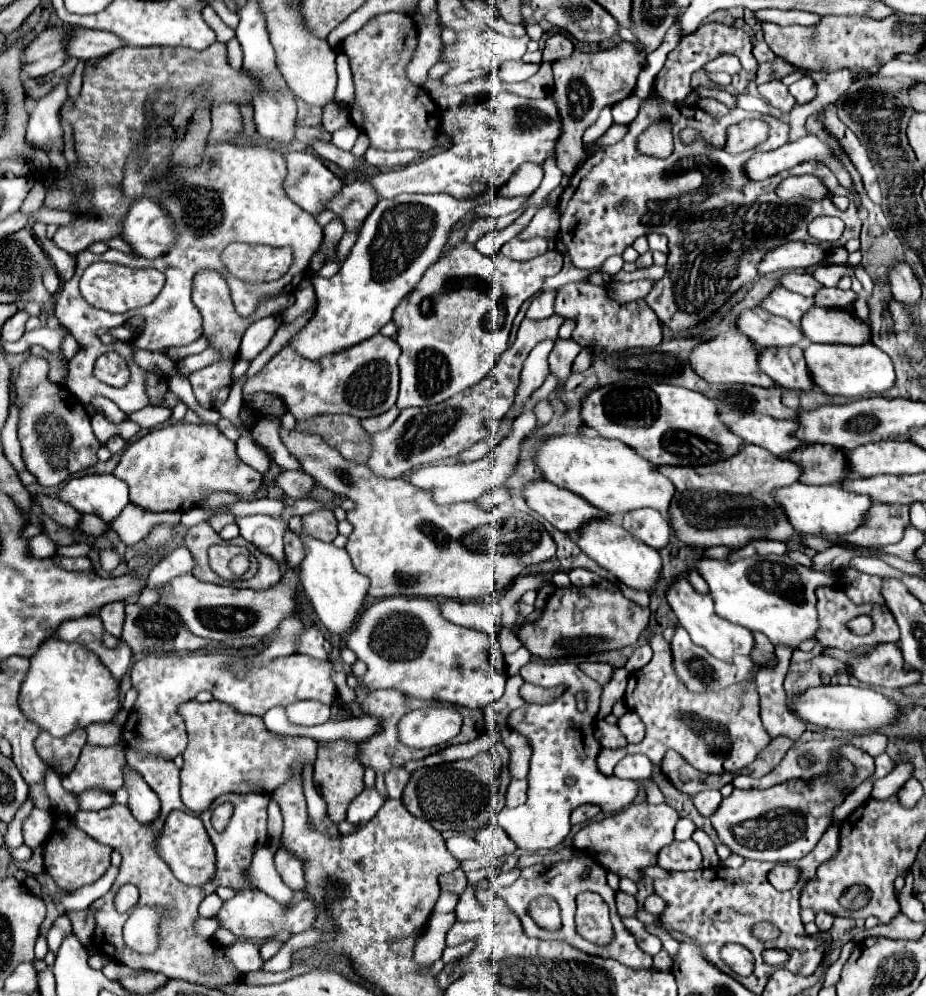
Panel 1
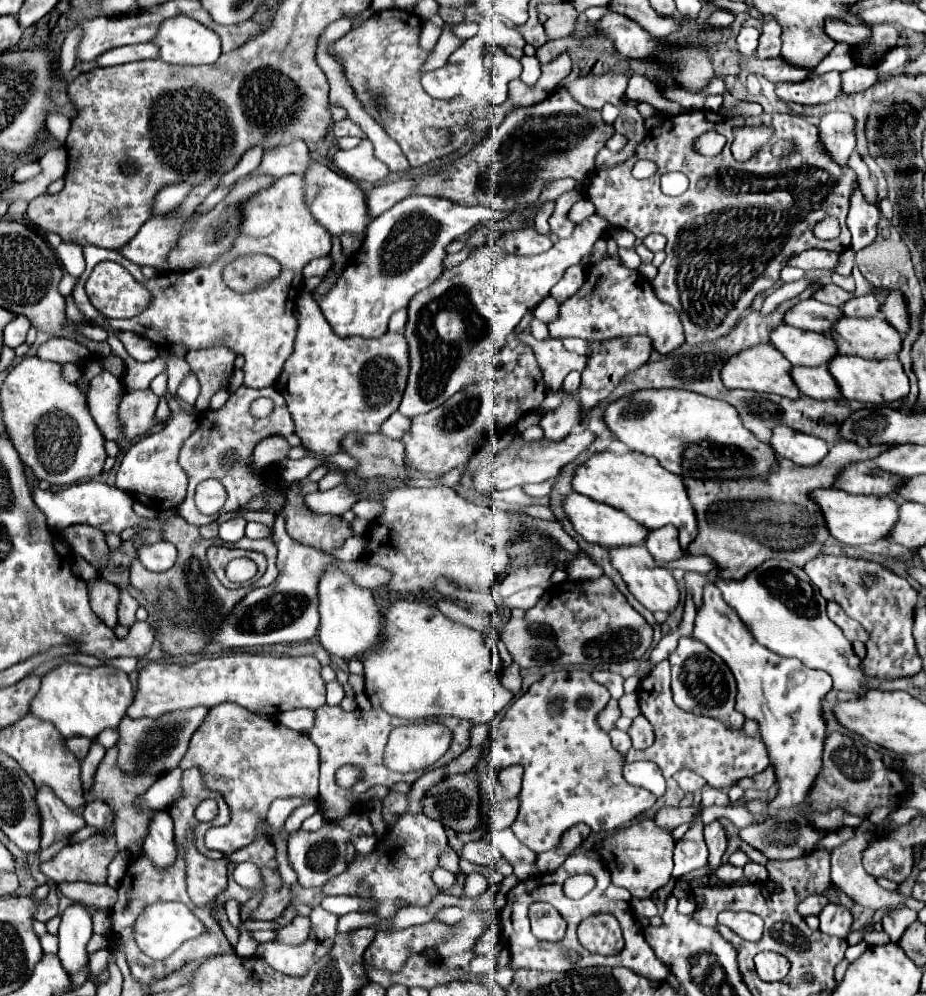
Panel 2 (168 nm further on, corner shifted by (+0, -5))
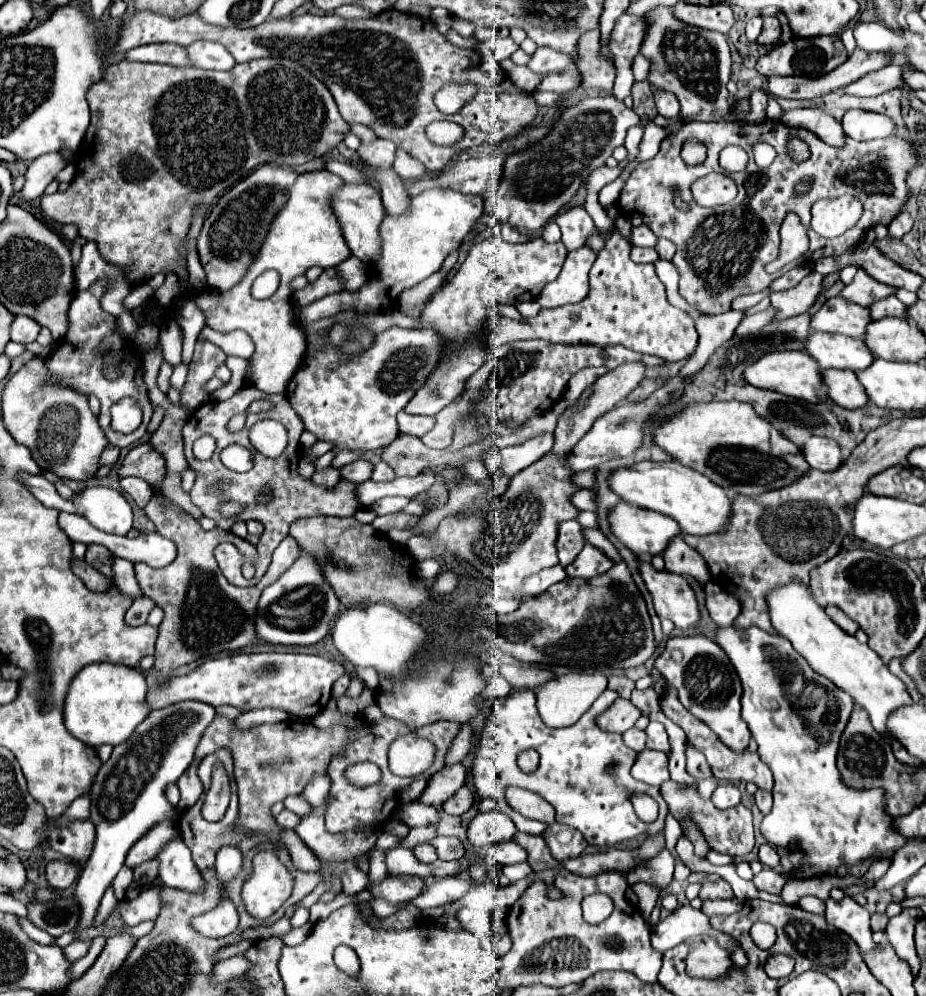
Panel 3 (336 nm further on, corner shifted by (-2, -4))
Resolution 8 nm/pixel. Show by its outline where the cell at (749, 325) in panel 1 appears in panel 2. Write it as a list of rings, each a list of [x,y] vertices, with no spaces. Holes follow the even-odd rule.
[[[779,325],[771,333],[771,343],[793,363],[793,365],[829,365],[837,355],[837,343],[825,333],[811,333],[795,329],[791,325]]]

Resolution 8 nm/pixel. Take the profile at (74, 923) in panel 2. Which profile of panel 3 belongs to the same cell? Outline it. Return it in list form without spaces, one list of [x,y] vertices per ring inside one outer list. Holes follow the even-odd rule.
[[[179,702],[161,710],[151,710],[149,716],[133,730],[133,736],[113,748],[111,758],[99,768],[91,786],[91,822],[95,824],[97,840],[93,852],[85,862],[85,868],[75,886],[75,900],[79,904],[79,924],[73,932],[57,938],[57,946],[69,946],[77,940],[79,930],[93,926],[101,896],[105,888],[113,882],[123,866],[129,848],[157,822],[175,820],[175,806],[167,802],[163,790],[167,784],[177,782],[177,778],[193,762],[193,752],[205,728],[211,724],[215,708],[203,702]]]

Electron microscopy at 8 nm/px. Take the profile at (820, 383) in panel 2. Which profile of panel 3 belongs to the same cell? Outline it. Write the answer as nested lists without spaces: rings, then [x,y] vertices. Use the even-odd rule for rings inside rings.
[[[821,370],[821,380],[827,388],[829,400],[833,400],[841,408],[861,408],[867,404],[867,396],[863,386],[857,382],[853,370]]]

